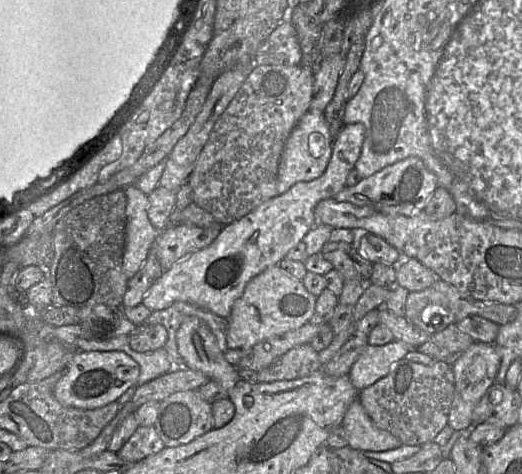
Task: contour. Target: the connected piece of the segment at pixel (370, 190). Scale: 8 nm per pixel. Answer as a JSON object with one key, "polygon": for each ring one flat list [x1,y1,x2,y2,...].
{"polygon":[[410,156,386,166,357,185,344,187,333,198,356,206,372,207,387,214,412,215,423,211,438,187,438,179,418,157]]}

